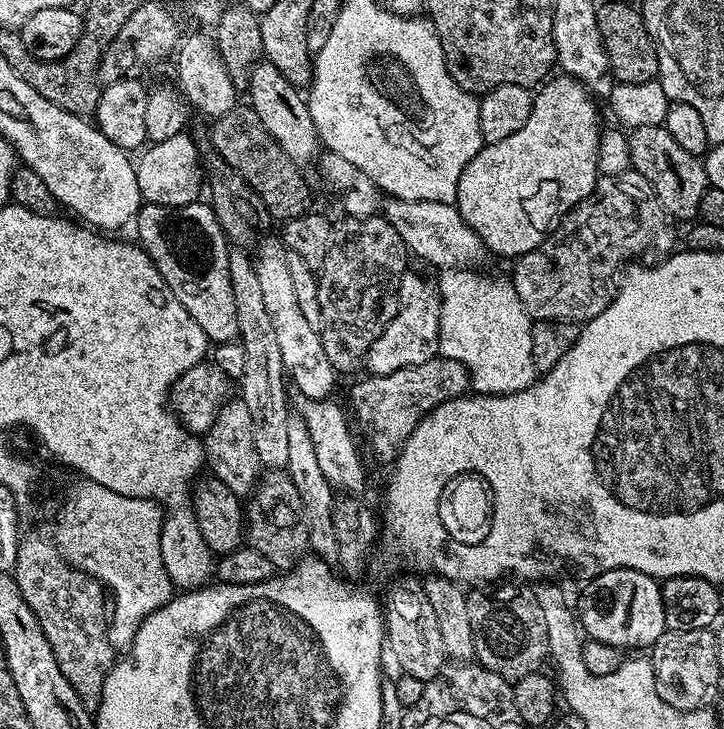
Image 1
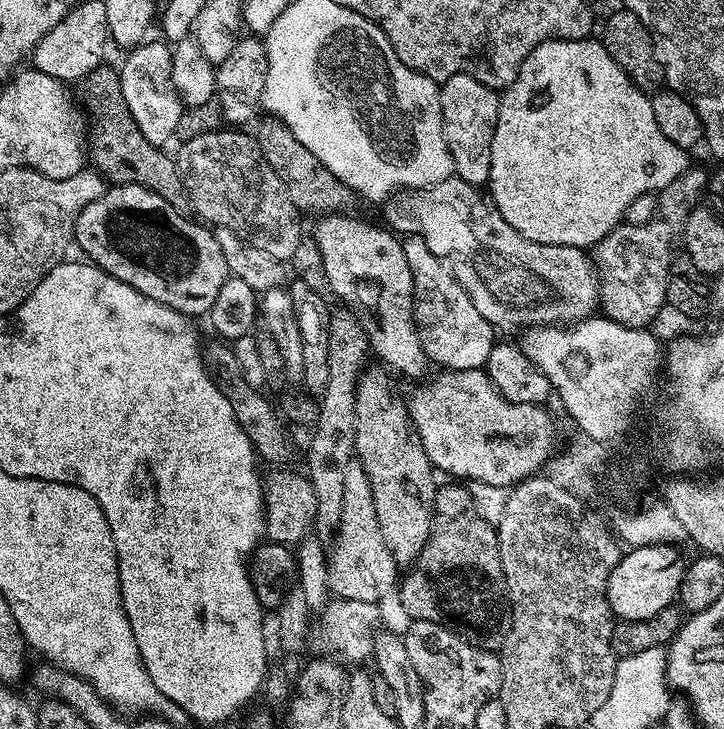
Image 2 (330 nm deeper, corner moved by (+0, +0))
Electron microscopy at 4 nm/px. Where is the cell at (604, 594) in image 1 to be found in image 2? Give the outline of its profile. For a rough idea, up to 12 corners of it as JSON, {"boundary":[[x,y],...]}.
{"boundary":[[675,544],[625,551],[608,579],[613,617],[645,620],[677,599]]}

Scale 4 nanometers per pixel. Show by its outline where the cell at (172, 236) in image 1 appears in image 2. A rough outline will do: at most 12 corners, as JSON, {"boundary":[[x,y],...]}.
{"boundary":[[117,184],[74,244],[197,318],[230,273],[215,231]]}

